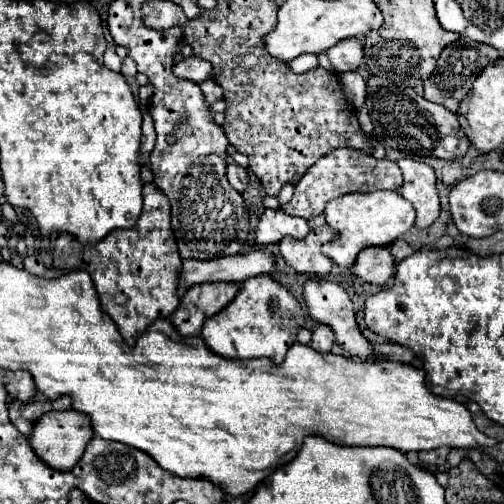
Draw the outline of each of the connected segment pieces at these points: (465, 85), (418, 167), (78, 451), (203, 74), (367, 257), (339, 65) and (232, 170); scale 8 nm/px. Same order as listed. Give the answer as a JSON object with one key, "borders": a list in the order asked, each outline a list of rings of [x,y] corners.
{"borders":[[[[458,38],[456,42],[448,44],[436,64],[436,70],[432,72],[432,76],[428,80],[424,80],[424,98],[432,100],[436,104],[442,104],[444,108],[448,108],[450,112],[458,112],[458,104],[462,102],[462,98],[470,92],[472,82],[476,80],[476,76],[488,66],[494,64],[498,60],[498,50],[484,44],[484,42],[476,42],[476,40],[468,40],[468,38]]],[[[412,158],[398,160],[398,166],[404,176],[402,196],[416,208],[416,228],[428,228],[440,214],[436,174],[432,166]]],[[[66,410],[66,412],[46,412],[32,430],[30,436],[30,444],[36,450],[36,454],[52,468],[56,470],[72,470],[78,460],[82,458],[88,442],[94,438],[94,430],[90,424],[90,418],[82,412],[74,412],[74,410]]],[[[196,56],[184,58],[184,60],[178,62],[172,70],[174,70],[174,74],[176,74],[178,78],[192,80],[194,84],[202,84],[204,80],[212,78],[212,66],[210,66],[206,60],[196,58]]],[[[366,248],[358,254],[350,272],[368,284],[386,286],[394,276],[394,258],[390,248]]],[[[358,38],[340,40],[340,44],[332,46],[326,54],[328,54],[328,58],[330,58],[336,72],[356,70],[362,64],[362,58],[364,58],[362,42]]],[[[232,158],[226,160],[226,168],[228,168],[228,170],[226,170],[228,182],[230,182],[238,192],[246,190],[246,186],[248,186],[248,170],[242,168],[242,166],[238,166]]]]}

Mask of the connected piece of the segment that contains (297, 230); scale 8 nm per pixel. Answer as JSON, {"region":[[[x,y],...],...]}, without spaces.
{"region":[[[264,210],[256,230],[256,244],[276,244],[284,236],[304,240],[308,232],[310,228],[304,218],[294,218],[280,210]]]}

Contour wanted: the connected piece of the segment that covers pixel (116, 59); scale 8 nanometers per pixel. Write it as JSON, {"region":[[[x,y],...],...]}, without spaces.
{"region":[[[108,48],[108,50],[104,52],[104,66],[108,66],[108,68],[114,70],[114,72],[120,72],[120,64],[122,64],[122,60],[120,60],[120,56],[114,52],[114,48]]]}

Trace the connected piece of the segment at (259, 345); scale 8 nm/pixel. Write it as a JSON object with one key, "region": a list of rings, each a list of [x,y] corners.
{"region":[[[254,276],[240,286],[236,298],[222,312],[204,322],[202,338],[212,352],[226,358],[270,358],[274,364],[282,364],[304,320],[306,314],[302,306],[280,282],[270,276]]]}

